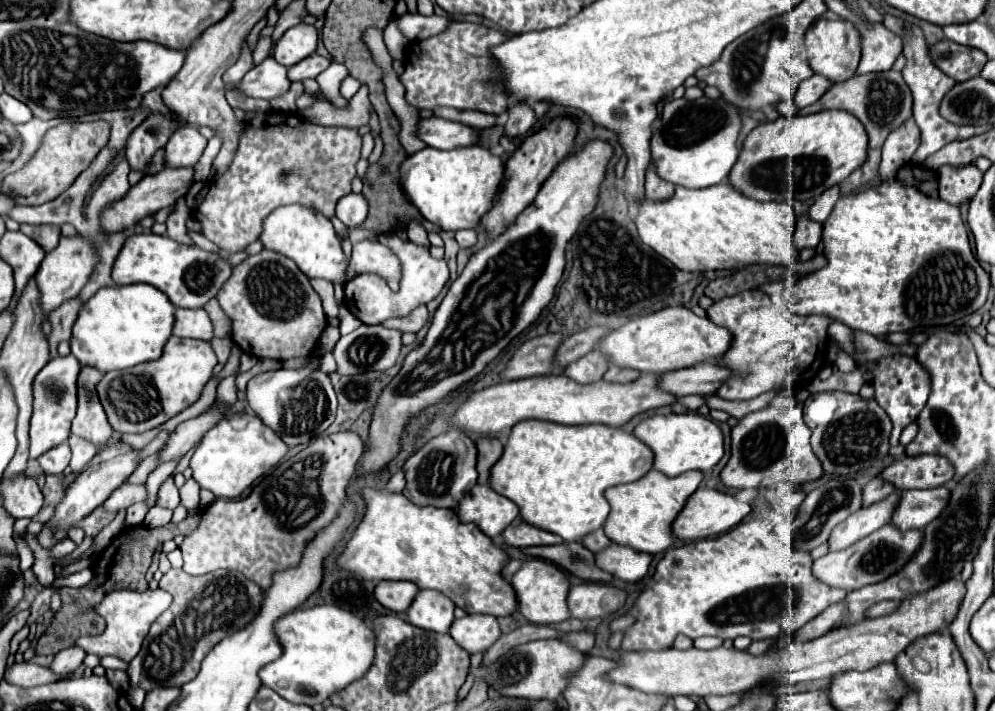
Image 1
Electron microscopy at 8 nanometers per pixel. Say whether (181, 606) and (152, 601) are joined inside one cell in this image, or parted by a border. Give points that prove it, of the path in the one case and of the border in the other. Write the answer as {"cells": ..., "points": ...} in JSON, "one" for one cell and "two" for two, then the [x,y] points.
{"cells":"two","points":[[128,663],[138,655],[152,623],[172,604],[172,595],[159,588]]}

